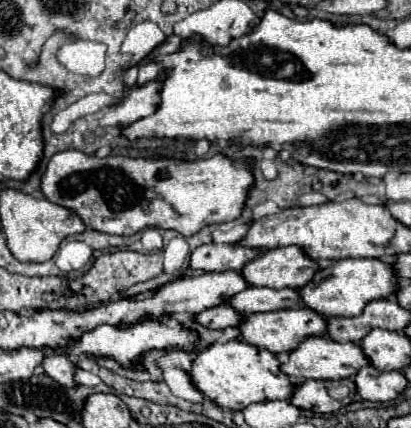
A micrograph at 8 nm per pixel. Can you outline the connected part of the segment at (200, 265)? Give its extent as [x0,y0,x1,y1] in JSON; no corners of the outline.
[190,243,256,271]

